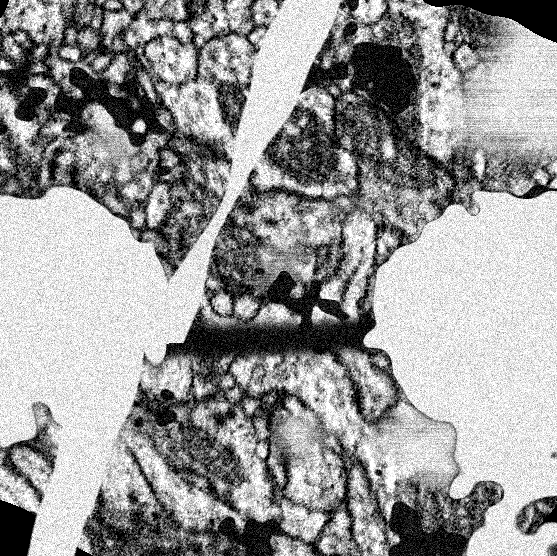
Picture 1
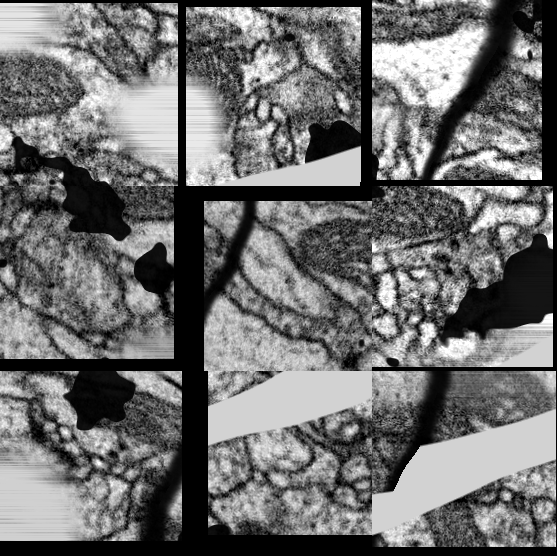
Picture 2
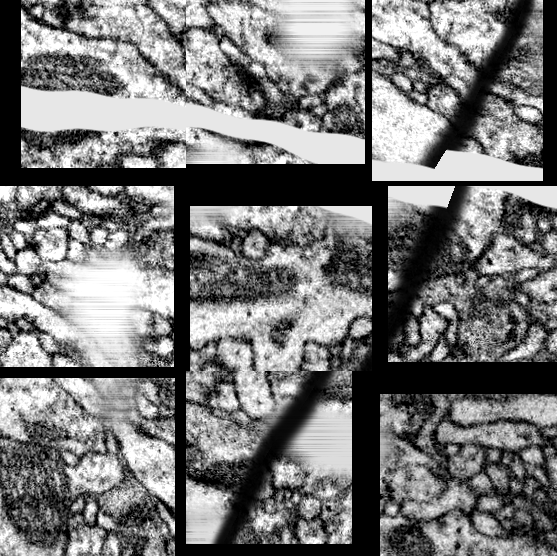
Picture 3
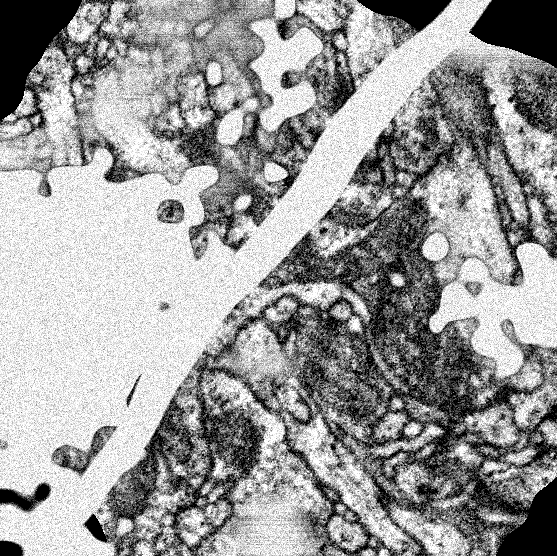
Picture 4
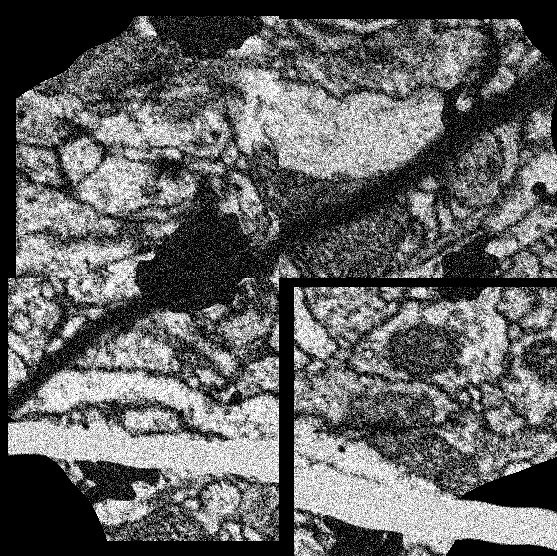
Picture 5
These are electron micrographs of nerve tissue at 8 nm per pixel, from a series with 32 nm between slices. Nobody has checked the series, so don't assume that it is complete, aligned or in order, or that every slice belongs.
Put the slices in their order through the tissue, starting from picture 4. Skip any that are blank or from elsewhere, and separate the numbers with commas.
4, 5, 3, 1, 2

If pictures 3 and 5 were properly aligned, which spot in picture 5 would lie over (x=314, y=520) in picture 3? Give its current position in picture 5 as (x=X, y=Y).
(x=504, y=406)

